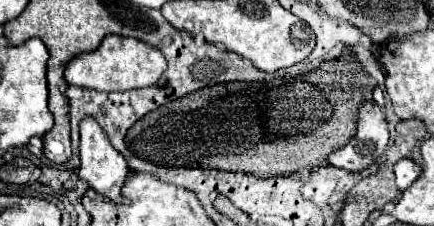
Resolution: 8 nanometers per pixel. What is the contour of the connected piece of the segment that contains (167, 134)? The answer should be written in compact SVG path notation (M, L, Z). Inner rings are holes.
M344 46L340 56L322 50L322 54L310 54L300 64L276 70L266 82L216 84L168 102L140 118L128 130L126 144L134 156L162 166L210 166L238 170L258 178L282 176L320 166L320 160L326 160L332 150L348 142L356 134L358 108L364 100L370 100L374 88L376 80L364 70L350 48Z

